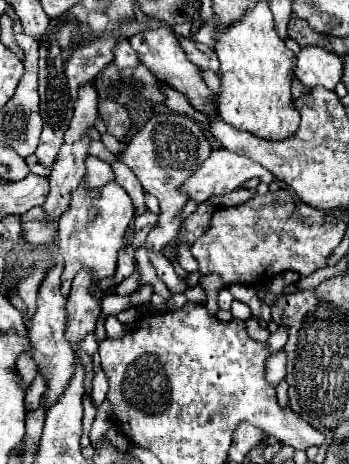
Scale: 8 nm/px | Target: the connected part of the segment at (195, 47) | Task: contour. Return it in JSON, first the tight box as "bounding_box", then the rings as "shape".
{"bounding_box":[180,37,218,73],"shape":[[[180,37],[180,47],[186,51],[186,57],[198,65],[198,67],[206,67],[206,69],[212,69],[214,73],[218,71],[218,57],[214,53],[214,49],[210,49],[208,45],[202,45],[194,39],[188,39],[188,37]]]}

